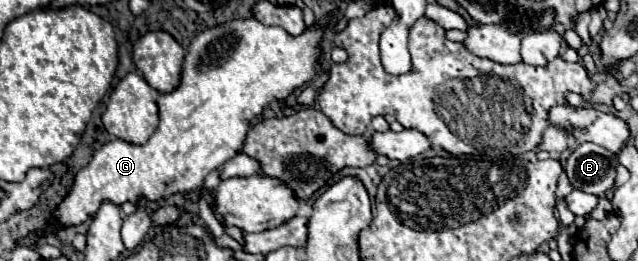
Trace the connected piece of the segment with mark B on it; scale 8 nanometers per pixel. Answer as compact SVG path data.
M580 143L564 163L564 173L574 189L602 197L614 187L618 155L596 145Z

